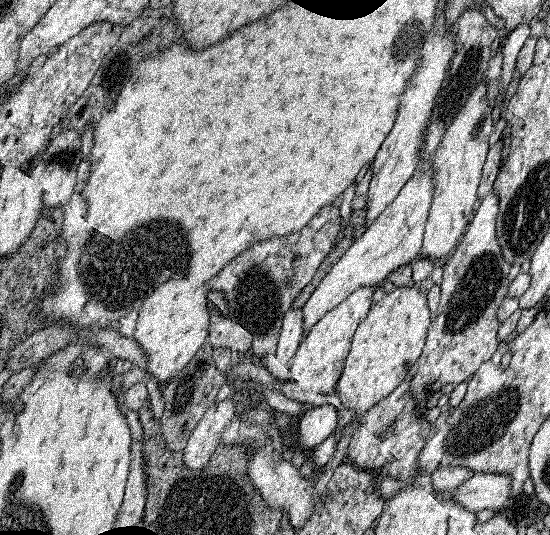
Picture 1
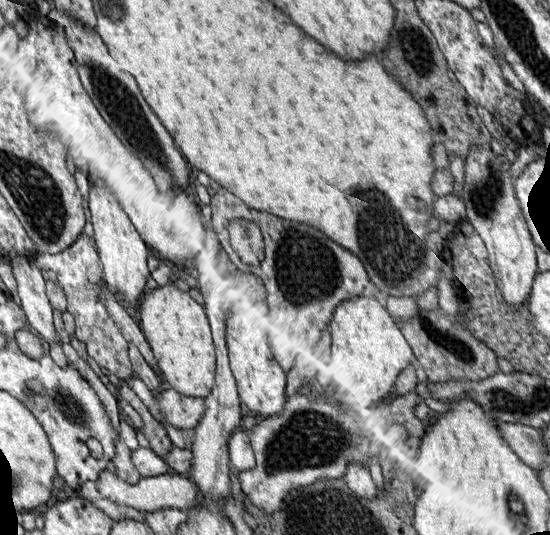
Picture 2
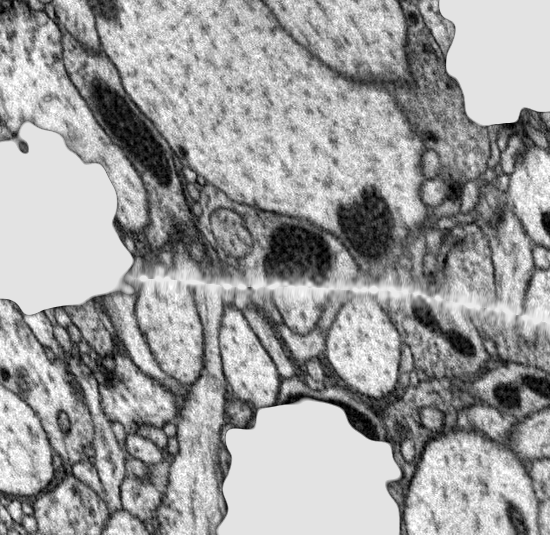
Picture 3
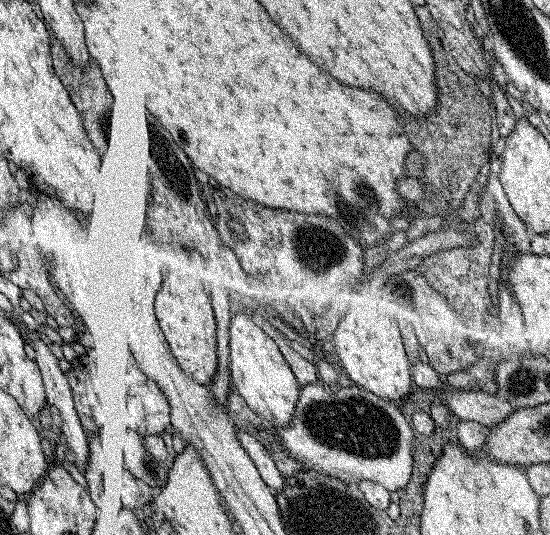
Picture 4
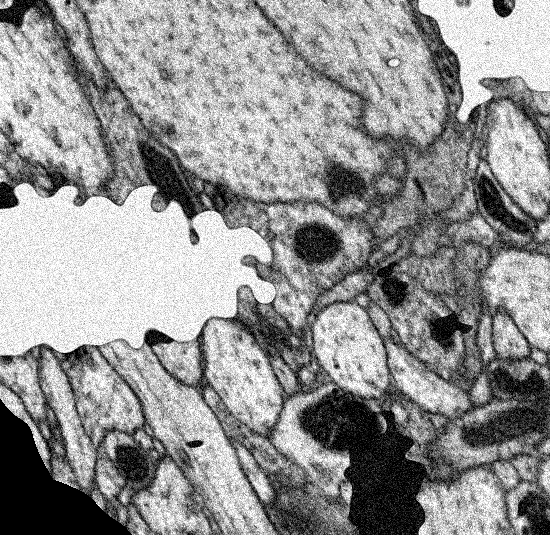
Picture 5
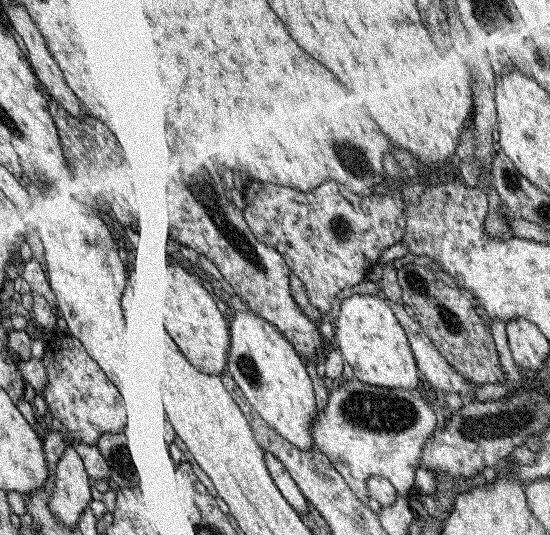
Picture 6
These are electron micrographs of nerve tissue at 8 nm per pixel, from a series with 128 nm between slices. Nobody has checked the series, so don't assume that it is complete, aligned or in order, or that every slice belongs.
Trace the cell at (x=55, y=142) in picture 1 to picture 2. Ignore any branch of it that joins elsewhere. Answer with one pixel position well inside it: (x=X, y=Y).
(x=489, y=193)

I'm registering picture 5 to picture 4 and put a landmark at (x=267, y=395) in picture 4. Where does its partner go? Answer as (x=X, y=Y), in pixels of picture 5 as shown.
(x=247, y=394)

